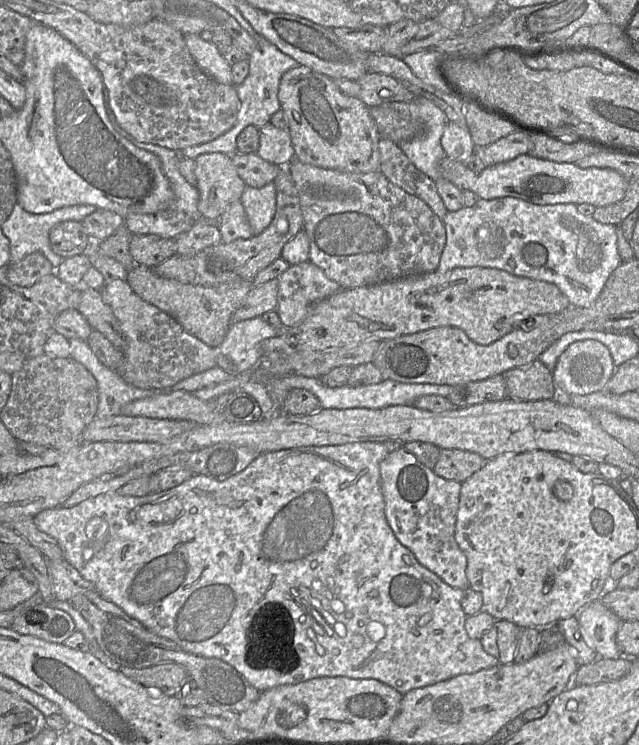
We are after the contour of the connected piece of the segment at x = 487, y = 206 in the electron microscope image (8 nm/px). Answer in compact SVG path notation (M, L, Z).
M503 197L479 199L471 207L448 212L442 219L446 244L436 271L496 268L515 276L552 283L568 298L570 306L589 307L623 261L617 246L618 226L584 216L576 205L536 205Z

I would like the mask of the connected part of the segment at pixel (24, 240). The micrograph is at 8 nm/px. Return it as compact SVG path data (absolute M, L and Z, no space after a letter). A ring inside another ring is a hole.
M17 202L8 219L1 225L2 232L10 242L10 263L18 263L33 252L40 252L51 262L54 269L58 268L64 258L52 250L49 241L50 230L63 221L81 222L96 209L92 205L74 205L59 208L48 213L34 214L24 210Z

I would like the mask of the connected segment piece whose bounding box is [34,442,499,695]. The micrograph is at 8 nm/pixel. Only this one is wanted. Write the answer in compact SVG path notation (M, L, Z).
M382 442L309 446L266 452L259 455L246 469L224 481L194 475L170 490L143 497L123 496L118 491L106 492L70 508L58 506L43 510L34 517L34 523L41 532L58 541L64 559L84 579L92 582L104 599L117 605L151 632L174 641L185 652L218 658L230 664L260 692L318 677L342 676L376 679L404 695L415 688L497 666L499 661L483 649L480 639L468 636L465 630L467 615L461 607L463 590L451 587L422 566L413 553L399 542L389 526L380 475L380 464L387 456L388 451Z

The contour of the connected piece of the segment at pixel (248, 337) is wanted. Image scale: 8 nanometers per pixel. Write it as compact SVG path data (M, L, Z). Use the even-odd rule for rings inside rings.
M260 317L236 322L230 325L218 353L238 365L247 357L247 351L277 335L278 331Z

